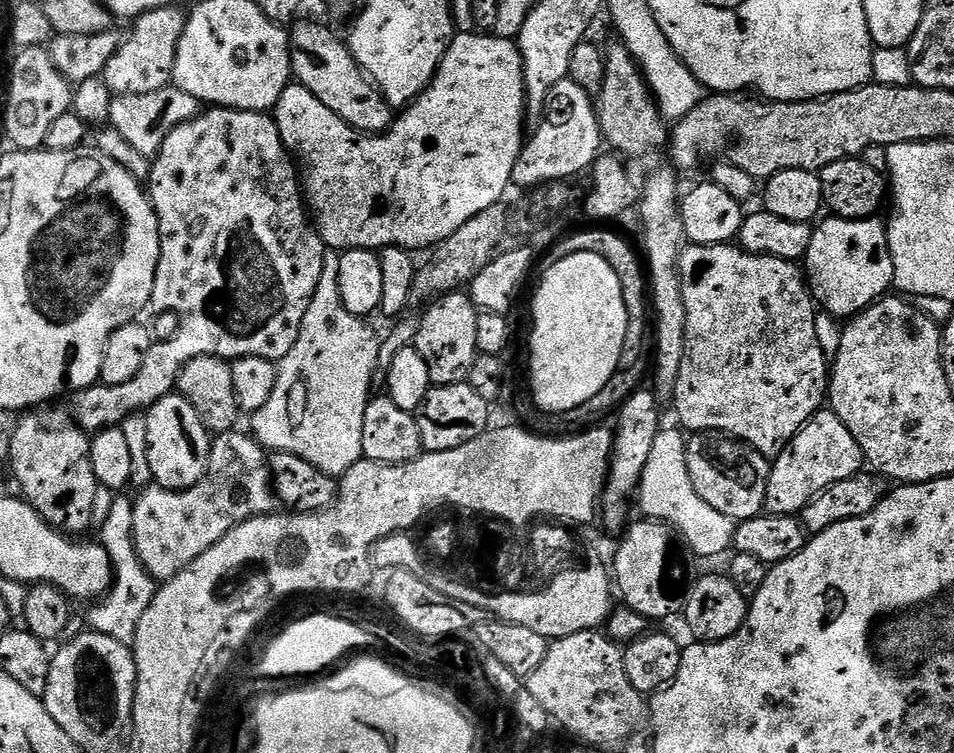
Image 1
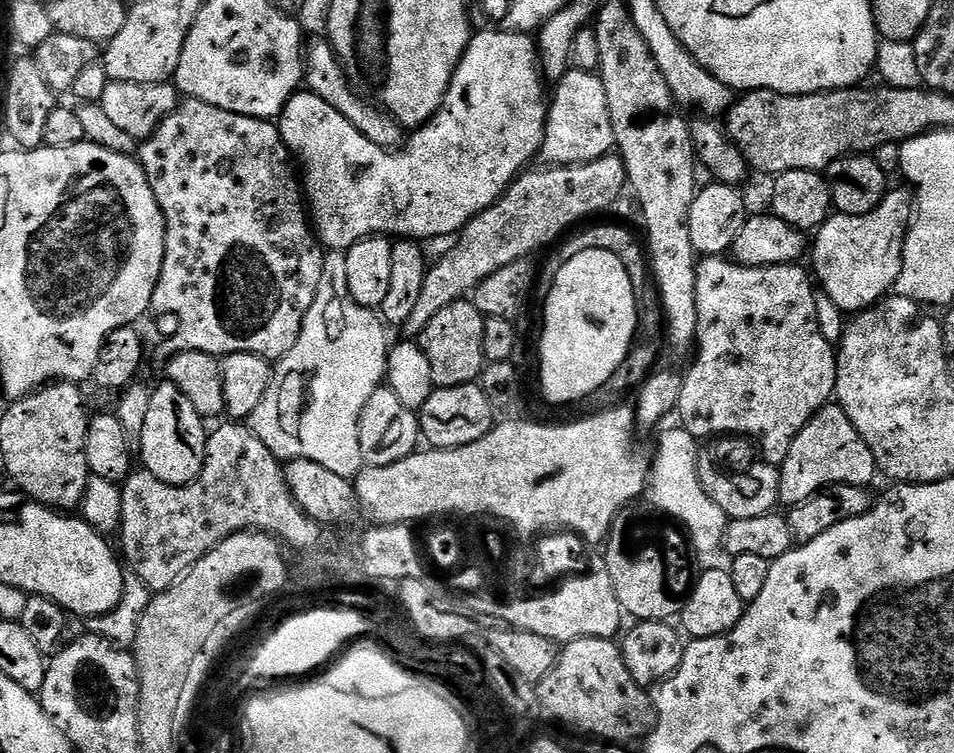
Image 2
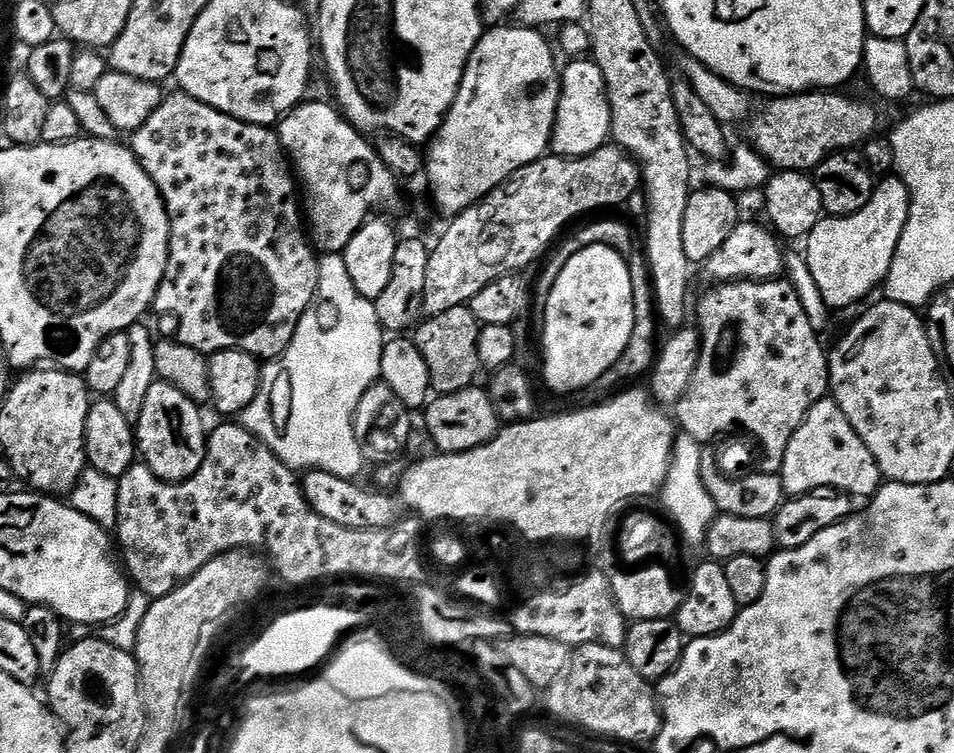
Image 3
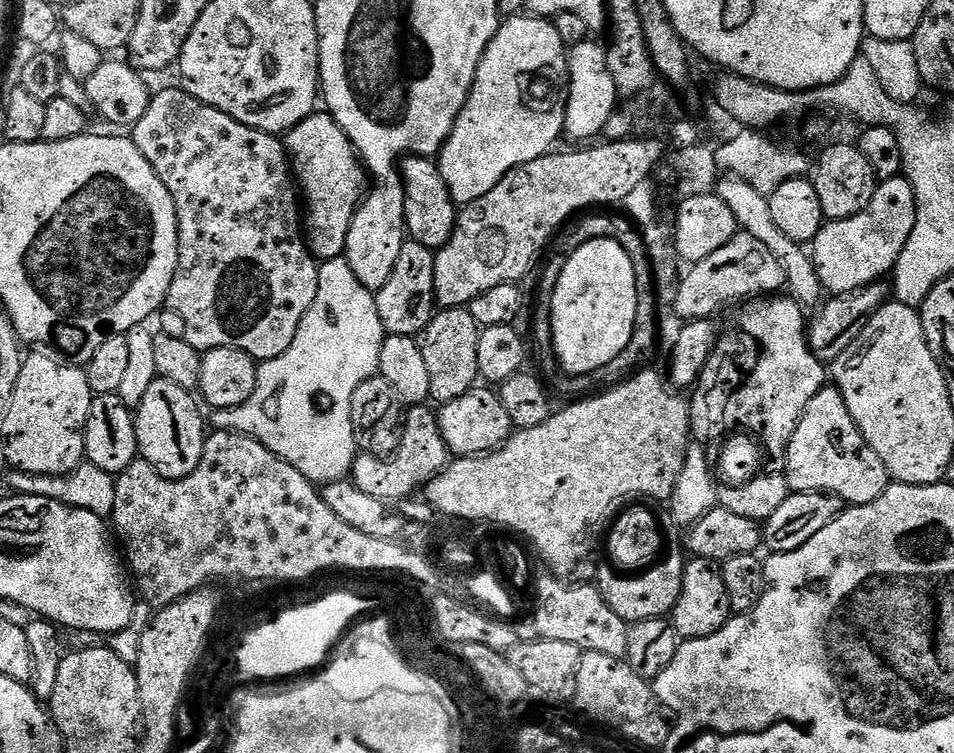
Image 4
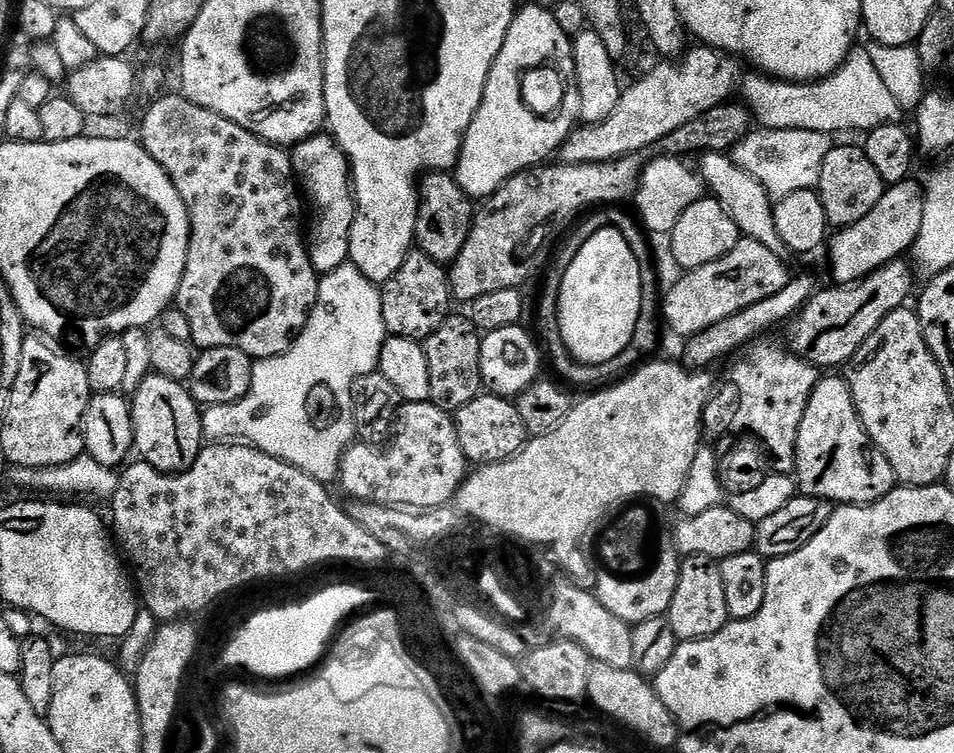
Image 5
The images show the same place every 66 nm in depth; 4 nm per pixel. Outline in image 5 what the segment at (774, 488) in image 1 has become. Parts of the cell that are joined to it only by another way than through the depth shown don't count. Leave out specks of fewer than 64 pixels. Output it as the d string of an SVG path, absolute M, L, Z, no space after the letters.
M843 375L825 376L828 376L825 380L824 377L817 379L816 388L810 394L810 402L802 418L802 426L798 430L794 479L803 495L831 500L836 506L873 504L875 500L881 500L897 487L896 475L890 462L886 462L886 454L882 454L882 450L878 450L876 443L866 434L860 416L856 412L850 386L844 381Z

